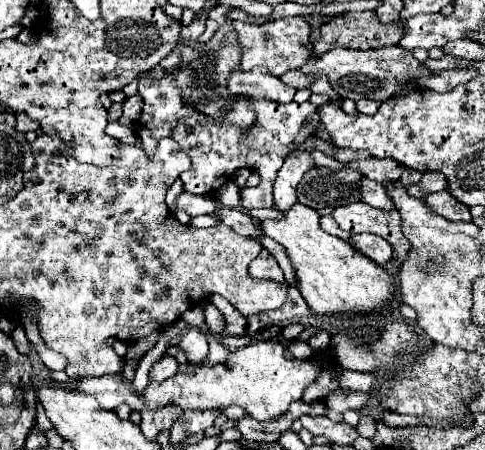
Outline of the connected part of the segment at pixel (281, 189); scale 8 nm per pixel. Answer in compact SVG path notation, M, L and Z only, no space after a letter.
M296 144L296 148L284 158L282 168L278 170L278 176L274 180L274 208L288 210L296 202L296 186L302 180L304 172L310 168L316 168L312 158L314 148L302 148L302 144Z

